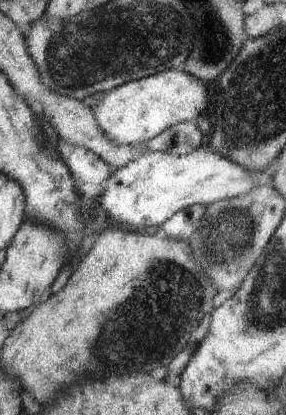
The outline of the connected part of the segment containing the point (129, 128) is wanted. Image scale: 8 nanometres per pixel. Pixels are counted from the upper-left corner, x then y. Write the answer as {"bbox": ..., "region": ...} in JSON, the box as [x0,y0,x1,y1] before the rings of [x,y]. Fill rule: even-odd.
{"bbox":[92,70,206,146],"region":[[[163,70],[160,74],[134,79],[105,92],[98,104],[92,107],[98,128],[116,146],[144,145],[151,138],[179,122],[194,122],[206,108],[206,84],[184,70]]]}

